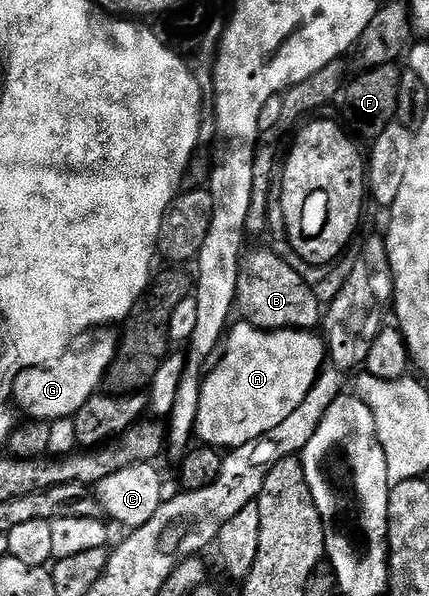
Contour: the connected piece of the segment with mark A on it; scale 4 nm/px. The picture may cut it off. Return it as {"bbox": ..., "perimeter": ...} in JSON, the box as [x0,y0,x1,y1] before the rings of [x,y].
{"bbox":[195,320,327,448],"perimeter":[[[244,320],[238,323],[224,339],[217,367],[210,369],[201,383],[195,434],[204,445],[214,448],[236,448],[271,432],[271,428],[279,428],[307,400],[307,392],[311,392],[327,360],[322,335],[313,330],[260,330]]]}

